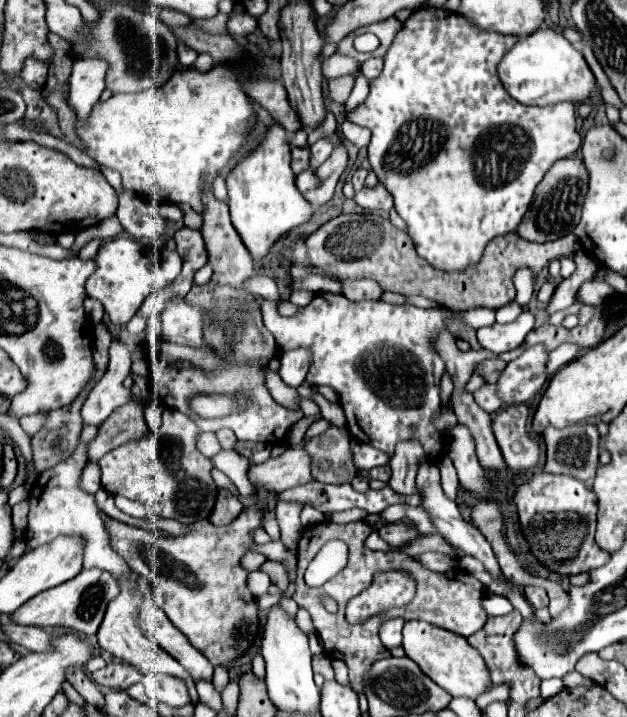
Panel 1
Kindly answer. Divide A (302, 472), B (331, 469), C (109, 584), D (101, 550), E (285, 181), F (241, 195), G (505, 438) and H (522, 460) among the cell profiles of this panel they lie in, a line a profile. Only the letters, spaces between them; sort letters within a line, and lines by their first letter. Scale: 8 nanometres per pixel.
A
B
C
D
E F
G H

